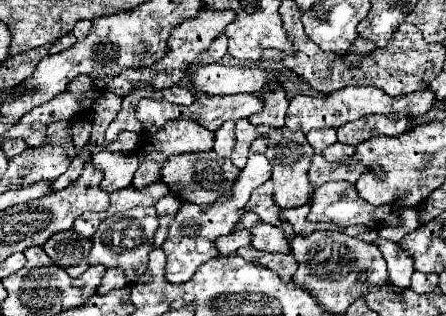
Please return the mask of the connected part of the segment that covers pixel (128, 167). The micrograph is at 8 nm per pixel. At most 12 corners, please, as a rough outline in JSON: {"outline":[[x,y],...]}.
{"outline":[[93,146],[93,164],[103,170],[103,190],[129,188],[139,168],[135,152]]}

